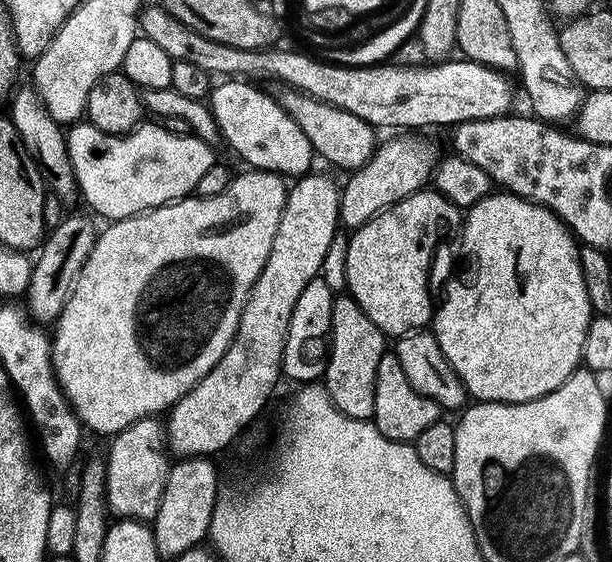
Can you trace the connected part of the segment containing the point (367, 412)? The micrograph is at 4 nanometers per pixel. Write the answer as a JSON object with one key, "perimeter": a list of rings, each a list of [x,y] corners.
{"perimeter":[[[352,296],[334,297],[333,315],[327,339],[327,357],[323,375],[324,393],[348,418],[372,419],[375,408],[375,380],[379,360],[387,352],[387,335],[359,308]]]}

